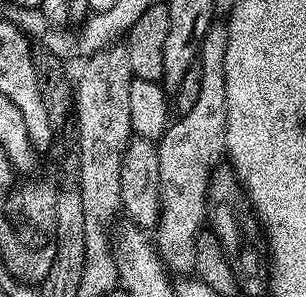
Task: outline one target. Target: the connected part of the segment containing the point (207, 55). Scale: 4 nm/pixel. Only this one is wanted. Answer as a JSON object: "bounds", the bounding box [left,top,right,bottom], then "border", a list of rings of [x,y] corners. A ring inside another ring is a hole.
{"bounds":[154,24,227,276],"border":[[[212,24],[200,42],[198,61],[202,68],[202,88],[190,112],[179,115],[158,140],[158,176],[160,177],[160,220],[154,227],[154,245],[163,261],[177,270],[177,275],[188,276],[194,271],[196,238],[202,233],[208,208],[208,176],[210,168],[221,165],[226,144],[226,40],[227,25]]]}

